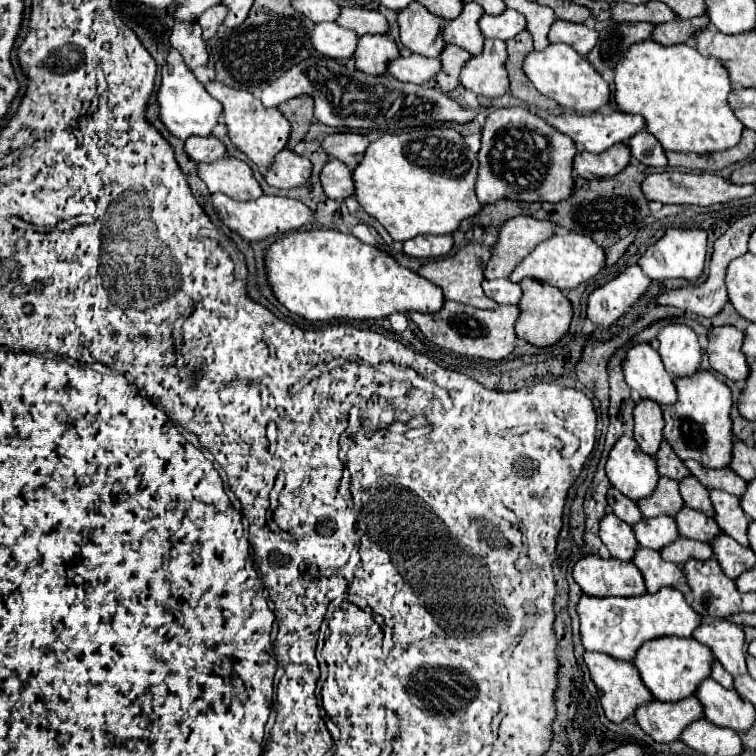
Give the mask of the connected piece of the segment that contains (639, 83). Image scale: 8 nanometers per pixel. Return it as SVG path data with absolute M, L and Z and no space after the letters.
M639 41L631 45L613 69L615 103L619 111L637 113L665 151L713 153L737 145L743 125L727 105L731 81L721 61L697 53L693 45L657 45Z

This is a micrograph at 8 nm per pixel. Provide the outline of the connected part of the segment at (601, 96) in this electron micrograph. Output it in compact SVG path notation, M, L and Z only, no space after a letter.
M557 43L547 45L541 51L531 51L523 59L523 73L527 79L549 99L557 101L563 109L575 111L575 113L591 113L599 111L609 101L609 85L607 81L597 75L597 71L585 61L583 55L573 51L569 45Z

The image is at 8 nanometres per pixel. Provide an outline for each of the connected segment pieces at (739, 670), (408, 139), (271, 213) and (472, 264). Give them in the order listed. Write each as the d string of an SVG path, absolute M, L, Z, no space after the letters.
M727 619L719 623L701 623L693 631L693 639L703 643L705 647L711 649L713 657L723 665L727 673L735 675L745 675L747 665L747 643L743 637L743 629Z
M413 129L409 133L389 135L385 133L377 141L369 143L361 163L353 169L355 197L359 205L375 217L393 241L407 241L415 235L445 235L457 231L459 223L473 217L481 203L475 195L477 179L477 155L465 145L461 133L455 129Z
M211 193L211 203L215 207L215 213L219 221L223 221L231 231L241 235L245 241L255 241L255 239L265 239L273 235L283 235L289 231L295 231L309 223L313 219L313 213L307 205L303 205L297 199L289 197L273 197L273 195L261 195L259 199L249 199L249 201L233 201L231 197L223 193Z
M465 245L461 247L455 255L451 257L443 257L443 259L435 259L435 261L427 261L425 265L419 267L419 275L425 277L427 281L435 283L437 287L443 289L443 297L451 299L451 301L459 301L465 305L473 305L477 309L495 309L497 303L489 301L485 297L485 293L481 293L481 281L483 281L483 267L489 261L489 249L481 247L481 245Z

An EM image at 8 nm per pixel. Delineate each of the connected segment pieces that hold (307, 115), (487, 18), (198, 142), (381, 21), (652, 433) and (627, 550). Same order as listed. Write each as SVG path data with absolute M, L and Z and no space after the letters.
M301 95L301 97L295 97L287 103L281 103L277 109L291 123L287 149L293 149L309 131L309 125L313 119L313 99L309 95Z
M505 9L501 15L483 15L479 19L479 29L483 37L507 41L525 29L525 17L513 9Z
M189 137L185 141L185 151L193 161L217 161L227 155L225 145L215 137Z
M359 5L353 7L343 7L339 17L337 17L337 25L351 29L357 33L357 37L367 35L367 33L387 33L387 19L373 9L363 9Z
M641 399L635 409L633 409L633 419L635 419L635 431L633 437L647 455L657 453L657 445L663 441L663 417L661 417L661 407L659 403L651 399Z
M611 511L601 517L599 537L601 537L603 545L609 549L609 553L621 561L631 561L635 549L639 547L631 525L617 519Z

